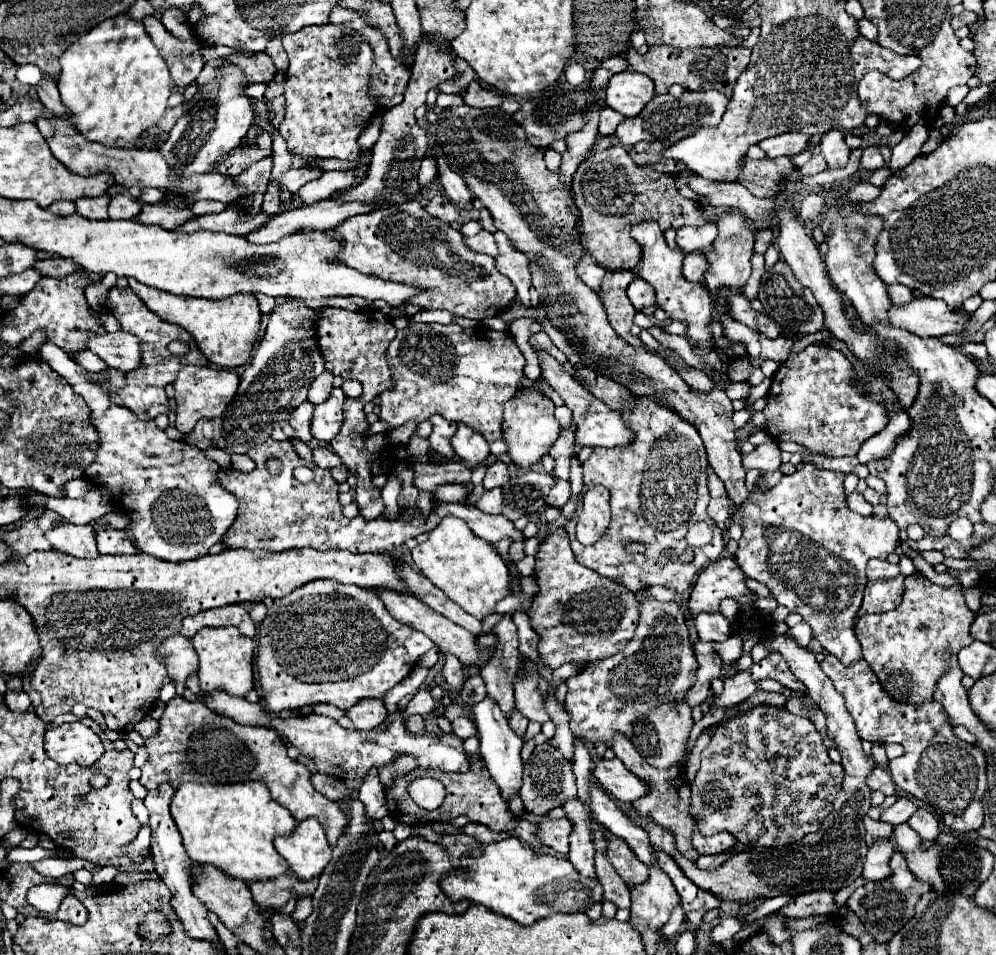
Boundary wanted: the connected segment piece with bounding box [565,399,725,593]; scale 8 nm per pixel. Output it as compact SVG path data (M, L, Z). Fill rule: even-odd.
M637 399L637 407L633 411L623 411L623 417L627 421L627 425L633 429L635 433L635 441L629 447L595 447L593 455L581 465L583 467L583 477L585 477L585 485L583 489L589 489L593 485L603 485L609 489L611 493L611 523L607 527L607 531L603 533L603 537L593 543L593 545L581 545L575 537L575 515L571 515L565 521L565 529L569 533L571 539L571 547L573 553L577 557L579 563L583 563L585 567L597 571L603 577L609 577L621 585L625 585L629 591L637 593L643 587L651 587L651 585L665 585L677 593L683 593L691 587L695 575L707 567L709 563L717 561L725 549L725 539L723 539L723 531L715 527L715 521L707 515L707 505L709 505L709 487L707 487L707 455L705 455L705 447L703 441L697 433L697 429L683 421L677 413L667 411L665 407L659 407L655 401L649 399ZM697 521L705 521L713 527L713 543L705 545L705 547L697 547L693 549L695 559L689 563L679 563L679 557L683 551L687 551L687 543L685 543L685 533L689 529L691 523ZM625 541L639 541L643 543L647 549L643 555L627 555ZM665 549L675 549L675 555L671 557L671 563L665 567L659 567L655 563L657 555Z

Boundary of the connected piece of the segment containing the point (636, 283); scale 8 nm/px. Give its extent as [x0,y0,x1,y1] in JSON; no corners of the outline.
[627,279,655,311]

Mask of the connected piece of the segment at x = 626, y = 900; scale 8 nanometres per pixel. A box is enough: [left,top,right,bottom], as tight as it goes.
[591,821,631,909]

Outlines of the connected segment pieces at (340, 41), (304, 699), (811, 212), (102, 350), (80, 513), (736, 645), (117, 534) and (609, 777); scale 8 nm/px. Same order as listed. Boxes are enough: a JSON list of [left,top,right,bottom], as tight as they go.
[[279,23,381,161],[259,579,433,715],[799,193,825,221],[87,331,141,371],[45,487,113,525],[715,633,743,663],[97,529,137,555],[593,759,649,803]]

